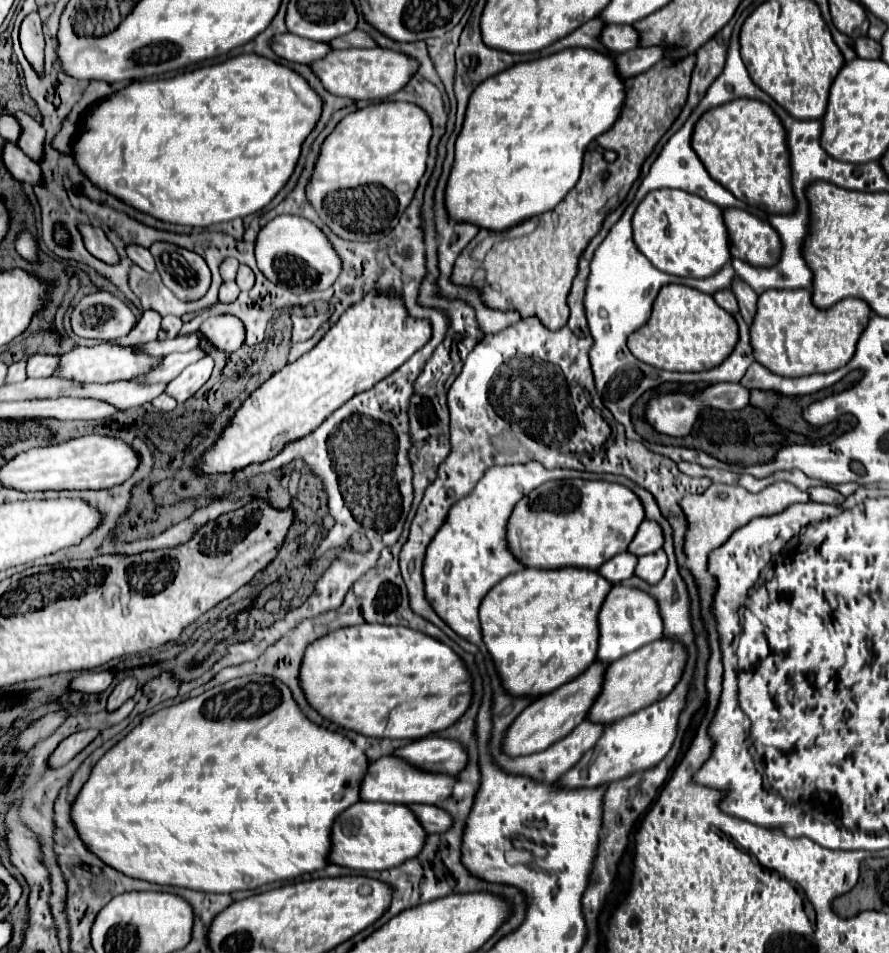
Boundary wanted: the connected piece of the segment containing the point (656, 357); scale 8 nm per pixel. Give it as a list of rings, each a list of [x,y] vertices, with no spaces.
[[[664,285],[648,323],[630,335],[630,351],[644,363],[666,371],[708,371],[730,357],[738,343],[738,323],[712,295],[686,285]]]

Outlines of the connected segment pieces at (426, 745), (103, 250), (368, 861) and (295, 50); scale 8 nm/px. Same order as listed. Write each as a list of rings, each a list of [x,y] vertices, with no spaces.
[[[426,737],[418,739],[402,749],[398,749],[394,755],[404,757],[416,767],[422,767],[426,771],[442,771],[456,775],[466,767],[468,753],[460,741],[454,739],[442,739],[442,737]]]
[[[78,223],[78,229],[82,231],[82,239],[84,239],[86,249],[94,257],[98,257],[106,263],[118,263],[118,253],[112,247],[112,243],[106,239],[106,235],[100,227],[90,227],[88,223]]]
[[[360,801],[350,809],[346,809],[334,823],[330,863],[350,869],[366,869],[366,871],[382,871],[398,867],[398,863],[414,859],[414,855],[422,851],[426,835],[428,835],[426,829],[422,827],[422,823],[418,823],[418,819],[414,819],[410,807]]]
[[[292,33],[274,35],[270,43],[272,43],[272,49],[280,57],[284,57],[288,61],[296,61],[296,63],[314,63],[332,51],[332,47],[328,43],[302,39],[302,37],[292,35]]]

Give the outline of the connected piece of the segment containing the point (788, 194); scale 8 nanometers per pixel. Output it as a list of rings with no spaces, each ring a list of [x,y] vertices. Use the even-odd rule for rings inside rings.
[[[736,99],[706,111],[694,127],[692,147],[710,177],[746,205],[758,207],[768,215],[788,215],[796,211],[798,201],[792,191],[786,129],[770,105],[752,99]]]

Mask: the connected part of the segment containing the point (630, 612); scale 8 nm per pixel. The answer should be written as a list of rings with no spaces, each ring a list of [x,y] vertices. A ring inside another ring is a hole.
[[[624,585],[612,587],[612,591],[608,593],[608,597],[600,609],[598,623],[600,623],[598,659],[606,661],[606,663],[612,663],[664,635],[658,601],[650,593],[640,591],[636,587],[624,587]]]

